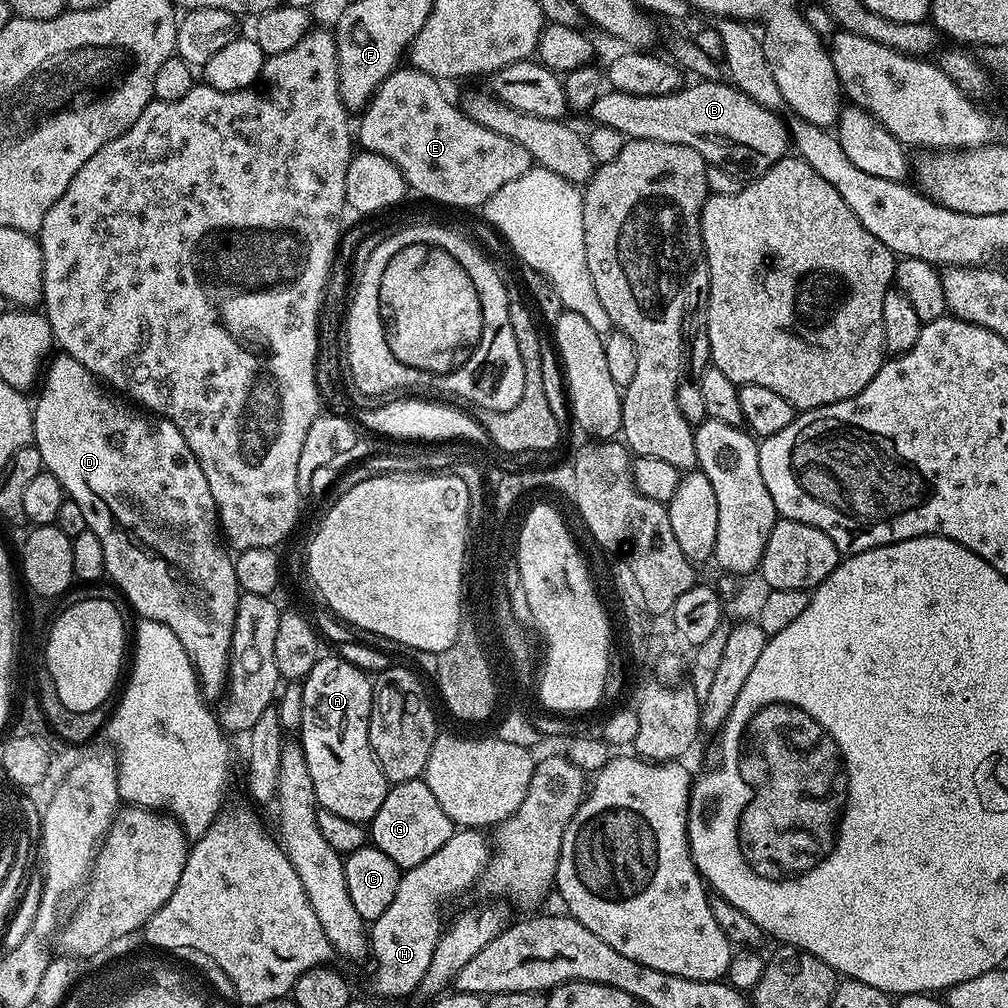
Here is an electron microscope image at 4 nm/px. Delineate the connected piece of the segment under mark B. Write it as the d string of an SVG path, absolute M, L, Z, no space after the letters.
M704 80L701 84L681 87L678 92L661 96L635 96L615 90L605 91L598 102L594 102L590 113L596 124L605 124L618 130L628 140L653 140L654 142L674 142L690 146L704 156L709 165L721 164L728 172L737 172L744 178L755 178L770 170L790 152L790 137L785 117L759 105L754 98L742 93L731 83L719 84L716 80Z

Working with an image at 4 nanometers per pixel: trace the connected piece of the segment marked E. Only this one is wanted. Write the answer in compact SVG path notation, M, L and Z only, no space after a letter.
M401 66L385 78L372 96L368 107L358 116L358 144L365 152L382 154L390 158L402 174L413 193L425 196L428 200L437 200L440 204L449 204L452 208L479 209L491 196L498 194L506 182L522 178L534 167L531 154L518 142L478 126L464 113L463 107L451 104L448 100L436 96L432 100L434 79L428 73L411 66Z

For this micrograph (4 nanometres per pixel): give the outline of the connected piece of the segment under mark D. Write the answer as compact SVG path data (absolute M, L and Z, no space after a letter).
M56 354L47 361L42 372L42 379L38 384L39 388L40 393L37 394L36 400L34 396L32 410L34 447L38 450L38 454L42 454L42 462L46 471L54 474L54 478L58 478L58 482L62 482L67 499L78 502L82 515L86 517L88 531L98 534L98 542L102 542L104 547L104 570L107 579L109 581L112 579L124 591L124 596L132 603L133 610L138 614L137 617L162 622L166 626L170 626L170 630L174 630L174 634L178 634L178 642L182 642L182 650L186 650L186 654L194 666L196 677L200 683L200 691L203 692L205 701L213 702L212 700L218 699L219 696L221 699L222 693L228 687L228 655L234 634L234 618L242 593L240 583L236 581L236 565L233 557L231 555L228 557L229 549L222 543L220 518L216 510L214 494L210 494L210 482L206 482L206 474L202 474L202 466L196 461L196 456L190 450L186 438L182 438L182 434L178 430L178 426L174 426L174 422L164 419L163 416L137 410L128 402L119 404L115 400L117 397L106 391L105 385L96 379L93 372L86 370L86 366L82 366L82 362L69 356Z

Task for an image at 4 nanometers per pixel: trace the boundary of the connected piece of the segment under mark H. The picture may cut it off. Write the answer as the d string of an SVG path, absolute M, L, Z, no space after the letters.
M475 828L453 831L442 850L434 850L426 862L418 862L418 866L401 875L394 902L370 924L370 956L376 959L372 988L377 997L408 996L419 989L430 958L434 958L434 946L440 941L440 907L451 896L466 891L475 880L477 883L488 867L490 840L484 835Z

